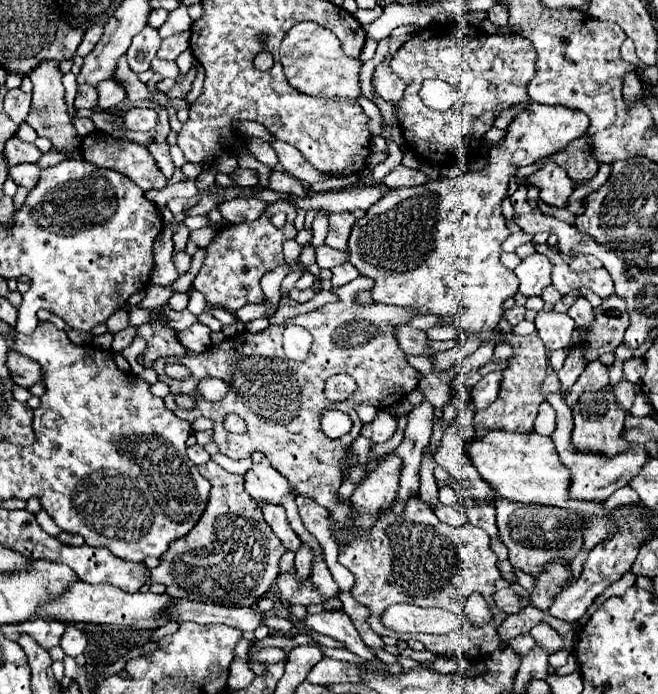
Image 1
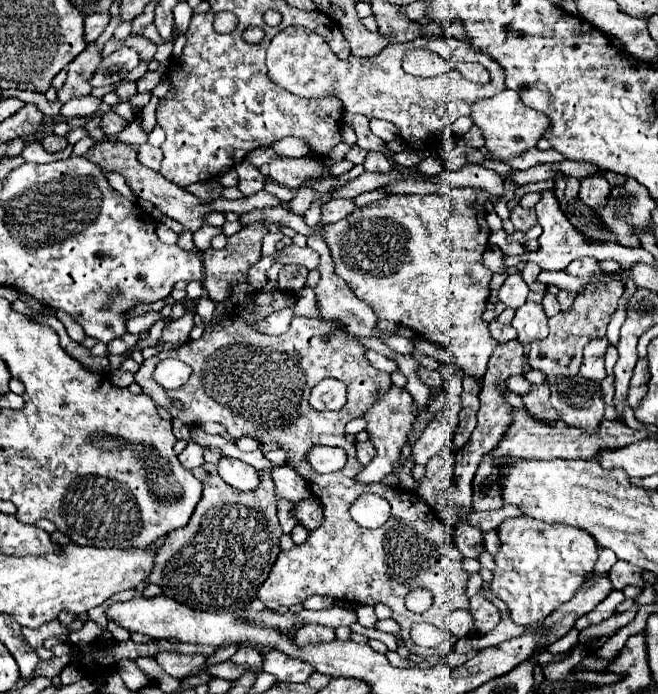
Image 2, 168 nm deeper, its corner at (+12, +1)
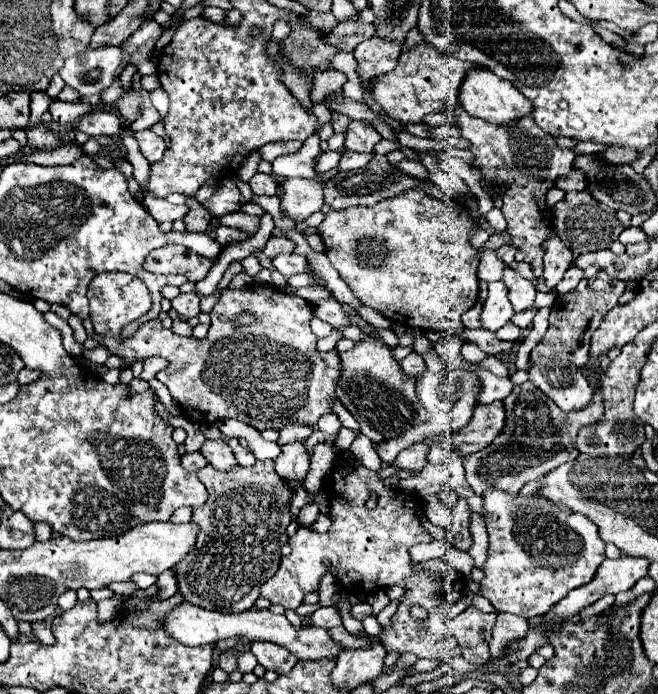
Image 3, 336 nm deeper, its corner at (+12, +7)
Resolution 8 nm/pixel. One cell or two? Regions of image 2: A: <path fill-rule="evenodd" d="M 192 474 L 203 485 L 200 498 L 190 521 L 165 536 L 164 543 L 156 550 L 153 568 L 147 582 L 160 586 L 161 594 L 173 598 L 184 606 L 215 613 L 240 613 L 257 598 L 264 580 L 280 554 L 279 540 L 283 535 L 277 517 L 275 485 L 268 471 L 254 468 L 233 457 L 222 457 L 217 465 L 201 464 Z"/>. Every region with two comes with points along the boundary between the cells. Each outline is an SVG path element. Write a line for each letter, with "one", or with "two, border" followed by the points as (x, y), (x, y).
A: two, border (217, 465), (217, 473), (233, 488), (240, 491), (253, 489), (259, 483), (259, 471)

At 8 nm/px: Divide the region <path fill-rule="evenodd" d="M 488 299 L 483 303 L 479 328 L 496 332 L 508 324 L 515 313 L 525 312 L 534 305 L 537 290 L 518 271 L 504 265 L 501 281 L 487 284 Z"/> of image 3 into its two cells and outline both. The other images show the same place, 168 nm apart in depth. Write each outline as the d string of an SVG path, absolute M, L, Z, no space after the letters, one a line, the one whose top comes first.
M504 265L501 283L508 292L508 300L513 306L514 313L525 312L533 307L537 290L530 280L520 276L514 268Z
M493 281L487 285L489 294L481 309L479 328L496 332L506 326L515 313L504 284L501 281Z

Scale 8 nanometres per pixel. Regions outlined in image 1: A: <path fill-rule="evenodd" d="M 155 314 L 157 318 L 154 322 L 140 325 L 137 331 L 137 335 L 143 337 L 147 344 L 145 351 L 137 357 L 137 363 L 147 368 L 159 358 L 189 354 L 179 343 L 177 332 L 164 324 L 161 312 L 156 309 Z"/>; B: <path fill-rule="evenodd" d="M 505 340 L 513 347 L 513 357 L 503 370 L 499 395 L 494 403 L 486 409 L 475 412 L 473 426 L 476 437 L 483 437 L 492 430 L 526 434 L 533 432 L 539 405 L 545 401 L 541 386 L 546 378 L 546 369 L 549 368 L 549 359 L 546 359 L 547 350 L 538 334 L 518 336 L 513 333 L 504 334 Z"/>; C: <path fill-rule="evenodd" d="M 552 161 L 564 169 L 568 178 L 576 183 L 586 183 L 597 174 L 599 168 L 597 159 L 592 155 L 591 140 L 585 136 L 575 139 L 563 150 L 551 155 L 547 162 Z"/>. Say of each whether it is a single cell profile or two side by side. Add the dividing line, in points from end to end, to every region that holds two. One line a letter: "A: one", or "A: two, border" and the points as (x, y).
A: one
B: one
C: one

